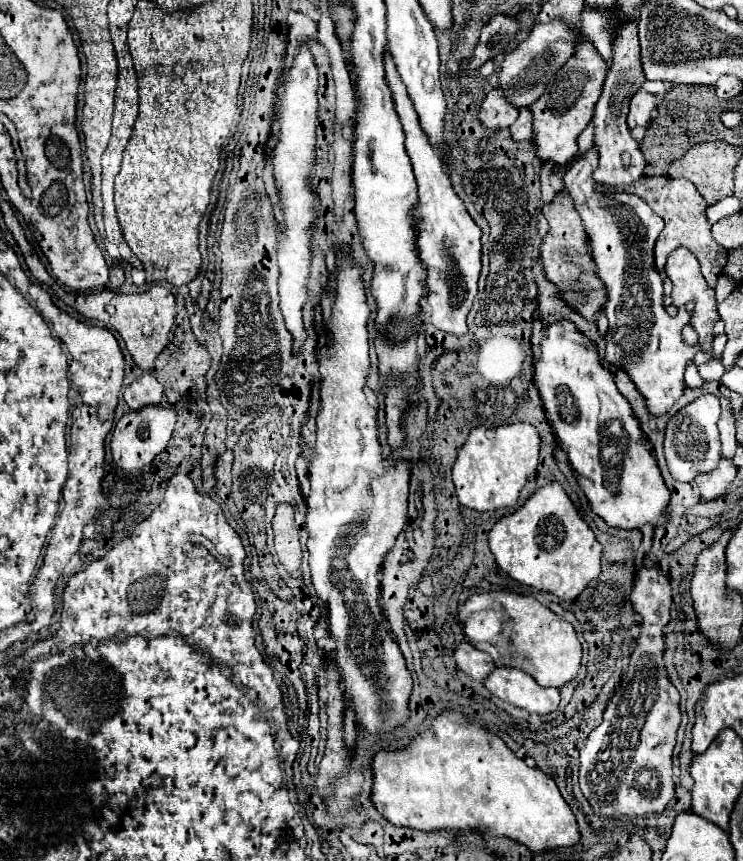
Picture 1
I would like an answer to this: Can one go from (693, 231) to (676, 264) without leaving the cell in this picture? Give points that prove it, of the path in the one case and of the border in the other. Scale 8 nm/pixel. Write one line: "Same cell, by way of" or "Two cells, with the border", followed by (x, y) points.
Two cells, with the border (664, 269), (667, 258), (671, 255), (671, 252), (675, 251), (675, 248), (687, 247), (699, 260), (701, 272), (710, 286)

